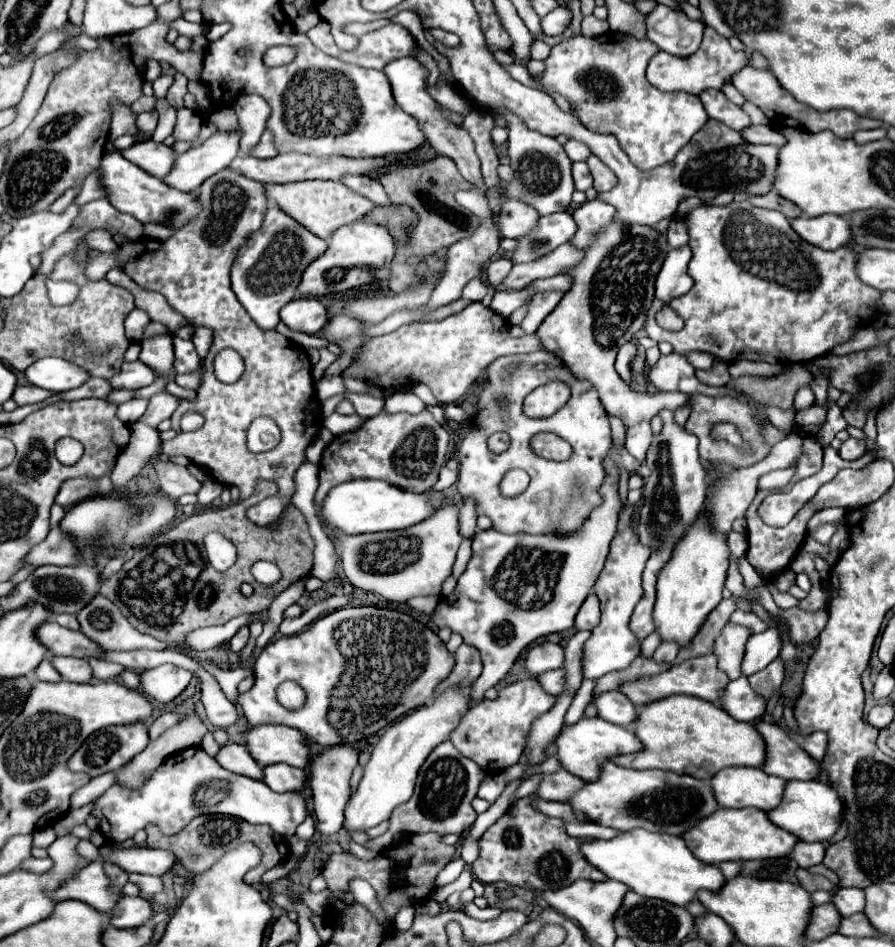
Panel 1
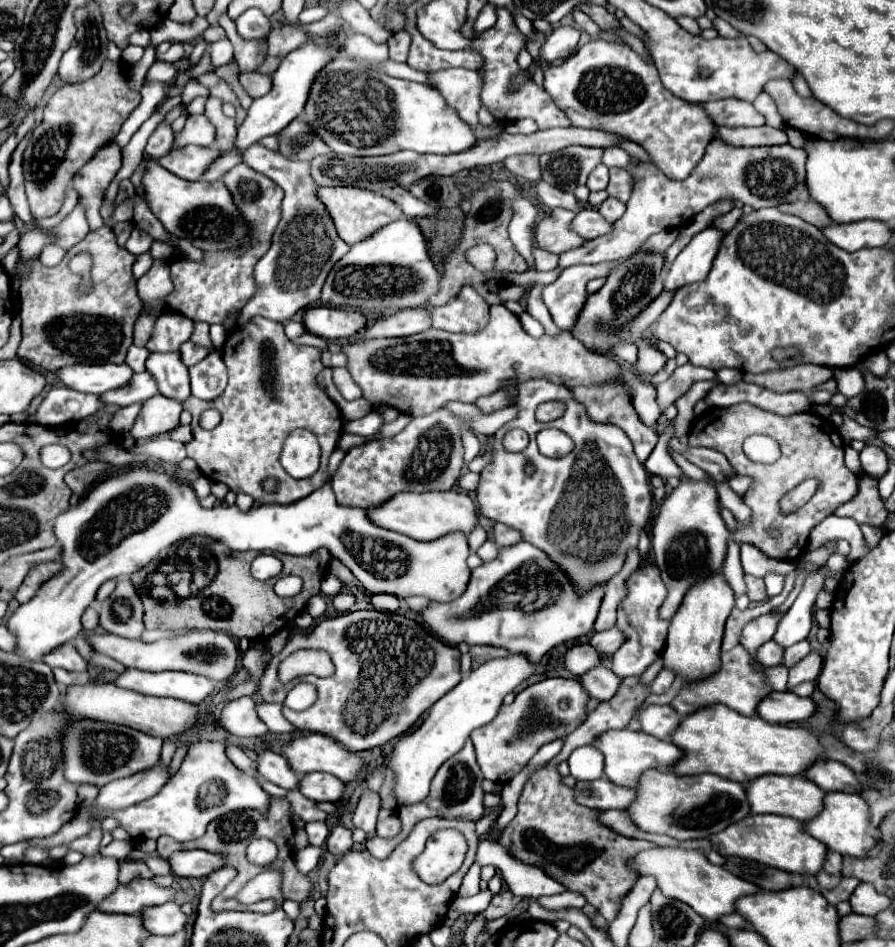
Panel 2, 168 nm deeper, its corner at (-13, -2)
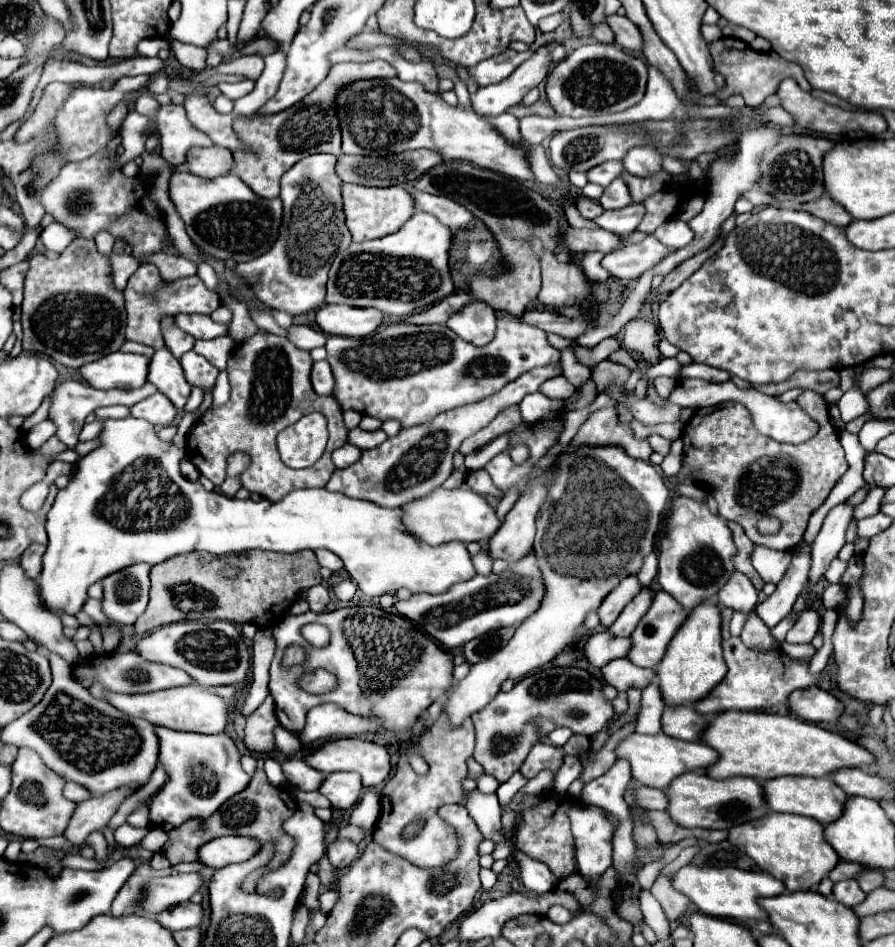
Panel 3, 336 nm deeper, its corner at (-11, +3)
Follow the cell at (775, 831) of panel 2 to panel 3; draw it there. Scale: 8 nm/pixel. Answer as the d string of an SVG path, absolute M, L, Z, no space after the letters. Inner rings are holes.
M768 813L760 821L732 827L728 841L752 857L760 869L784 881L788 891L806 891L816 887L840 861L832 845L824 839L824 825L802 815Z

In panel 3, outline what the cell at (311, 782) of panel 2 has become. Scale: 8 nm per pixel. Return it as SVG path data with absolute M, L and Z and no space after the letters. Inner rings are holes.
M332 773L318 791L330 799L332 807L350 809L358 803L364 785L358 773Z

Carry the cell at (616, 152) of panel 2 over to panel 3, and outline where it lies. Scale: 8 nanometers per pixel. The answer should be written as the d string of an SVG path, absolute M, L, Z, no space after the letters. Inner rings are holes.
M636 147L630 149L622 159L624 169L636 177L650 177L662 171L662 153L654 147Z

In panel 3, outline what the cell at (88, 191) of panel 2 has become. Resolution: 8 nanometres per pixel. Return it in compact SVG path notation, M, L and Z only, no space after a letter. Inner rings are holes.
M98 233L94 241L96 241L96 249L110 259L110 253L112 253L112 247L114 247L114 239L108 233Z

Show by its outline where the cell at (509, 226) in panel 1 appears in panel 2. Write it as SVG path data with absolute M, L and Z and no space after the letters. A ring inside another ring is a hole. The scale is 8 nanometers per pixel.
M554 208L546 212L536 222L536 228L534 228L534 238L536 238L538 248L544 248L554 254L562 254L564 250L582 246L582 242L586 240L578 238L578 234L570 230L572 218L574 218L574 212L566 208Z

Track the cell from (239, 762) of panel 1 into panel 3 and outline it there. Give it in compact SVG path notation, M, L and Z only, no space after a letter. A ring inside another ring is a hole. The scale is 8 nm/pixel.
M288 757L282 761L282 771L290 785L300 791L318 791L326 775L314 767L310 767L302 757Z

